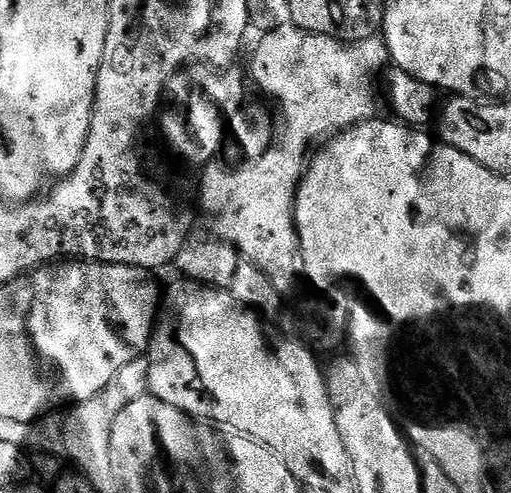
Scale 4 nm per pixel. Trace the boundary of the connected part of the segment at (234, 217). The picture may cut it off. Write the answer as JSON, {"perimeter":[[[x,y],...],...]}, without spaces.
{"perimeter":[[[289,25],[265,31],[259,39],[260,44],[252,55],[252,79],[274,108],[272,144],[266,153],[262,153],[262,157],[243,162],[242,167],[227,167],[221,161],[205,164],[199,172],[201,183],[198,211],[204,214],[209,229],[213,231],[211,234],[217,240],[235,247],[242,258],[248,259],[270,279],[270,284],[274,285],[280,295],[289,297],[299,293],[304,274],[302,249],[296,232],[296,189],[308,170],[308,160],[314,149],[335,135],[377,118],[376,91],[372,88],[372,78],[376,71],[383,72],[390,60],[388,46],[380,37],[361,43],[341,43],[339,39],[315,35],[298,26]]]}

